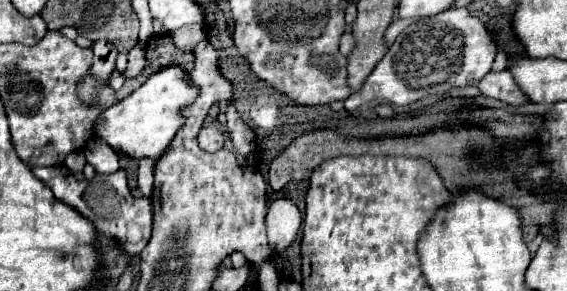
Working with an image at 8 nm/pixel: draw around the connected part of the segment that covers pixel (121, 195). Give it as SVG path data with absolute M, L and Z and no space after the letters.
M66 166L32 168L32 172L52 188L58 200L70 204L82 216L92 220L100 234L116 238L128 254L140 254L142 248L148 244L152 230L152 200L146 196L142 198L132 196L124 168L120 168L114 174L108 174L106 178L94 178L94 190L92 190L92 180L78 182L70 172L66 172Z

